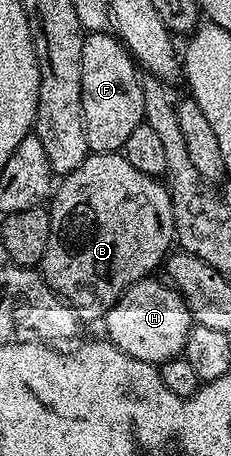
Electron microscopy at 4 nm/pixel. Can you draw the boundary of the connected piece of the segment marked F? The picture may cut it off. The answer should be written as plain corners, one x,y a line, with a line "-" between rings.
109,31
89,33
82,42
82,121
87,149
121,153
132,130
144,123
143,114
142,81
134,57
117,35

